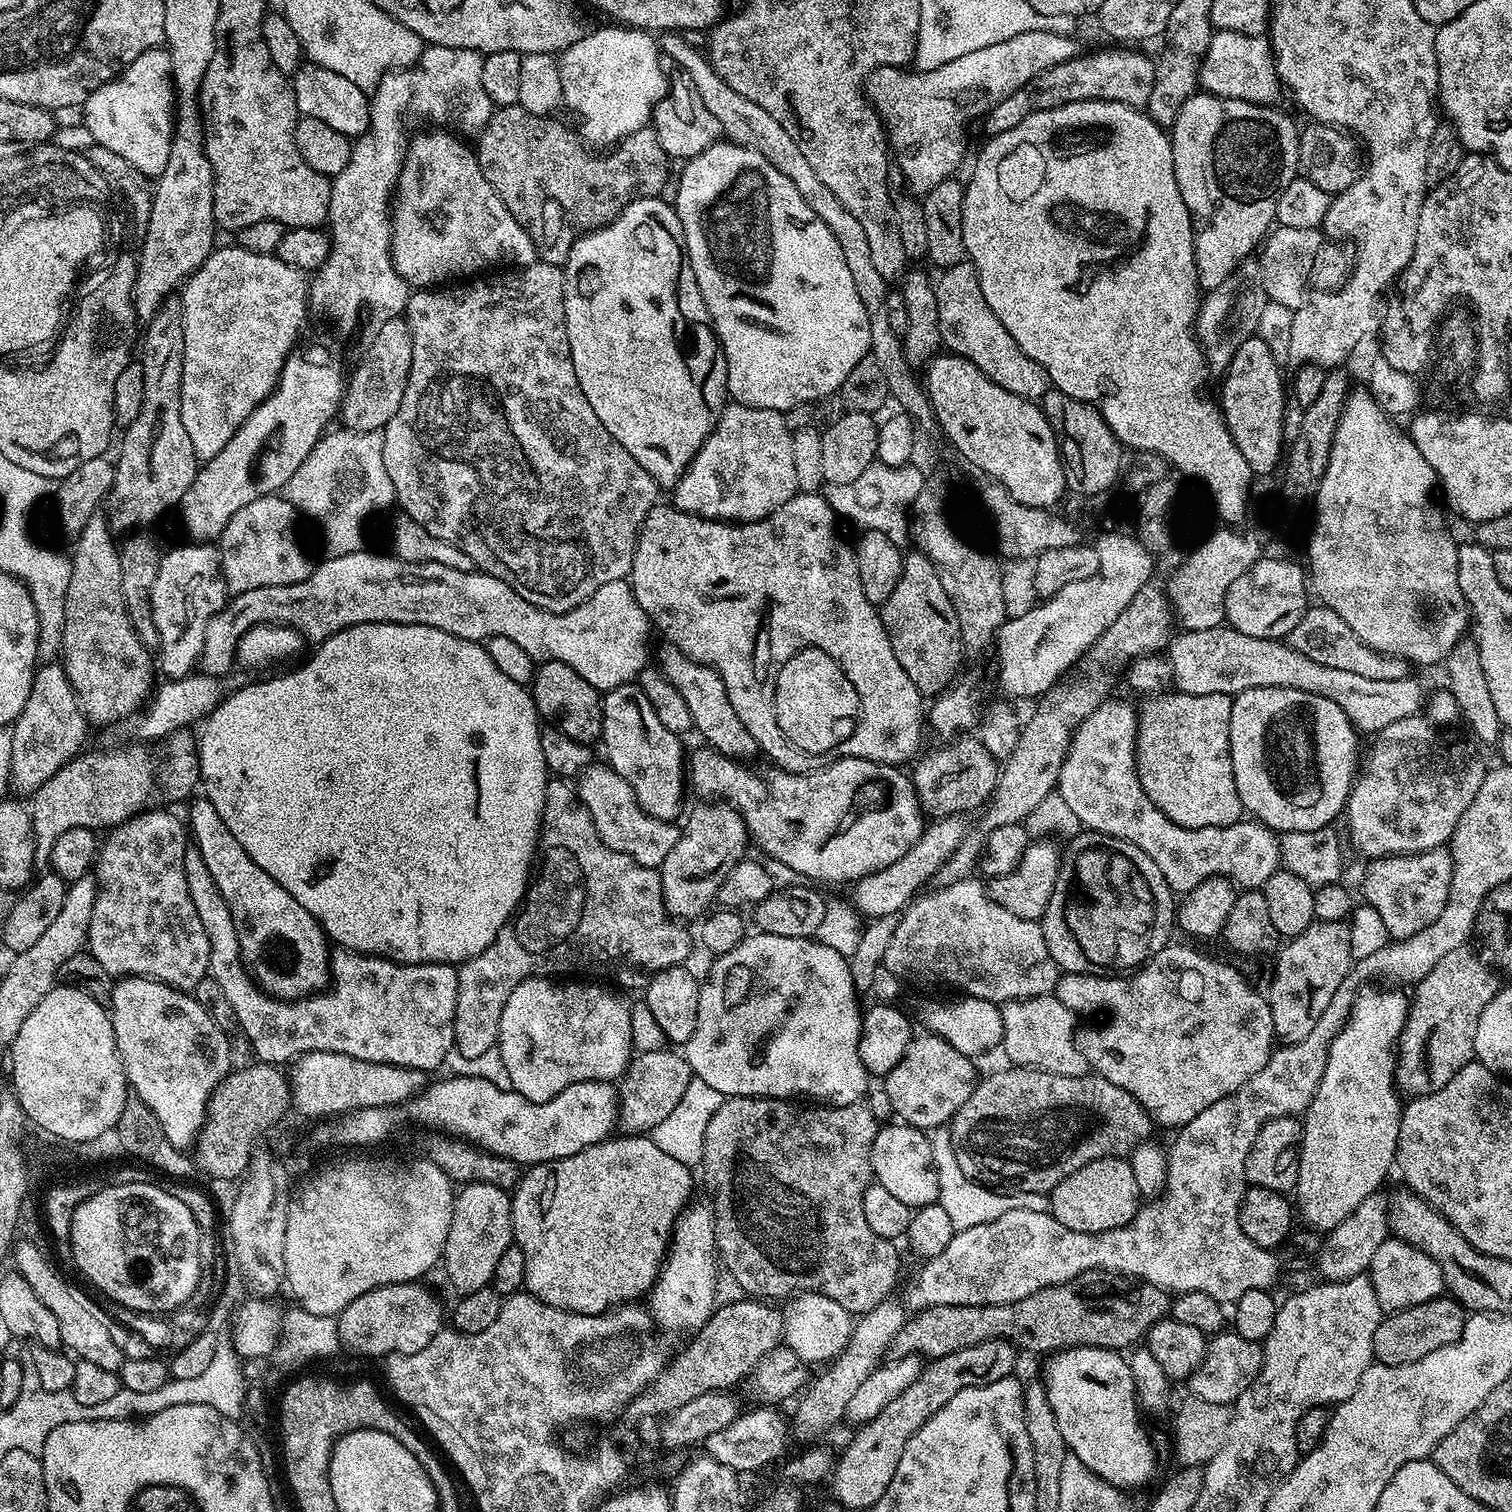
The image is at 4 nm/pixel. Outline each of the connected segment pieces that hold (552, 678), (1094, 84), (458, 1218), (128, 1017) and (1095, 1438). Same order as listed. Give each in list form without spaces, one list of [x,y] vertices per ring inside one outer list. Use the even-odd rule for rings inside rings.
[[[546,660],[537,668],[540,669],[537,670],[532,684],[530,683],[536,715],[545,725],[562,730],[562,734],[574,738],[574,742],[595,745],[602,734],[602,718],[604,717],[601,692],[594,686],[590,686],[590,682],[586,682],[586,678],[578,674],[578,670],[566,666],[566,662]]]
[[[1108,46],[1101,52],[1088,52],[1062,62],[1060,65],[1060,100],[1086,102],[1122,102],[1131,108],[1147,109],[1156,83],[1156,60],[1128,46]]]
[[[476,1182],[463,1185],[452,1202],[450,1230],[444,1233],[444,1272],[463,1294],[482,1290],[492,1284],[494,1266],[506,1248],[514,1244],[512,1234],[512,1198],[505,1189]]]
[[[125,976],[117,979],[112,985],[112,1002],[110,1005],[110,1015],[112,1025],[114,1026],[114,1038],[116,1039],[116,1049],[120,1055],[120,1061],[124,1067],[124,1073],[128,1079],[128,1087],[142,1102],[146,1102],[146,1106],[150,1106],[150,1110],[154,1114],[154,1118],[158,1118],[158,1122],[162,1126],[162,1130],[166,1134],[166,1138],[172,1143],[177,1150],[191,1149],[197,1143],[197,1137],[200,1135],[200,1128],[204,1125],[204,1118],[208,1115],[208,1099],[212,1097],[212,1092],[217,1086],[228,1077],[229,1072],[233,1071],[232,1064],[232,1044],[229,1033],[223,1032],[214,1022],[214,1018],[210,1015],[200,1003],[197,1002],[195,995],[187,992],[180,992],[177,988],[166,986],[157,980],[150,978],[142,978],[141,976]]]
[[[1067,1348],[1065,1352],[1053,1352],[1047,1357],[1044,1364],[1044,1377],[1042,1383],[1046,1390],[1046,1398],[1050,1398],[1050,1410],[1054,1410],[1054,1422],[1058,1422],[1058,1431],[1066,1442],[1069,1453],[1078,1458],[1078,1462],[1083,1462],[1087,1468],[1098,1478],[1110,1482],[1116,1488],[1129,1490],[1128,1488],[1140,1488],[1143,1484],[1148,1484],[1152,1480],[1152,1475],[1156,1472],[1156,1448],[1152,1445],[1152,1440],[1148,1437],[1148,1432],[1144,1429],[1144,1424],[1140,1421],[1142,1409],[1140,1402],[1136,1398],[1136,1387],[1134,1378],[1130,1374],[1130,1366],[1127,1359],[1119,1351],[1110,1348]]]

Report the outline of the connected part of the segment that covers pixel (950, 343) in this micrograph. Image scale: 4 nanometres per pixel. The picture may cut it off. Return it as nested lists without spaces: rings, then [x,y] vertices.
[[[965,258],[958,266],[943,269],[939,275],[940,280],[938,276],[935,285],[941,345],[951,355],[961,356],[974,362],[974,366],[978,366],[978,370],[982,370],[982,374],[986,374],[986,378],[990,378],[990,382],[1002,386],[1002,390],[1010,390],[1010,394],[1018,394],[1018,398],[1026,398],[1033,402],[1043,400],[1050,387],[1046,370],[1042,370],[1042,366],[1038,366],[1038,362],[1034,362],[1034,358],[1026,358],[1026,354],[1022,354],[1018,342],[1014,342],[1014,338],[1010,338],[1010,330],[1006,330],[1006,326],[1002,326],[1002,322],[998,322],[998,314],[994,314],[994,310],[990,310],[990,305],[987,304],[986,297],[982,294],[982,286],[978,282],[978,270],[972,265],[972,261]]]

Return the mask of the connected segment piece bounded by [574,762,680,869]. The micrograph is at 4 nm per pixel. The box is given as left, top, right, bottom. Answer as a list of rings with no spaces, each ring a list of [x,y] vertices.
[[[593,762],[575,777],[574,787],[578,798],[590,810],[590,818],[594,822],[594,830],[598,830],[598,838],[610,850],[618,850],[618,854],[626,854],[638,862],[638,866],[659,869],[660,863],[674,850],[674,842],[678,842],[680,828],[671,820],[654,818],[642,810],[638,798],[634,798],[634,790],[630,790],[630,782],[622,778],[613,768],[604,762]]]

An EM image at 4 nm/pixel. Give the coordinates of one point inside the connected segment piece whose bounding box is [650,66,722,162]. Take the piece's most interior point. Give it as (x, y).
(684, 126)

